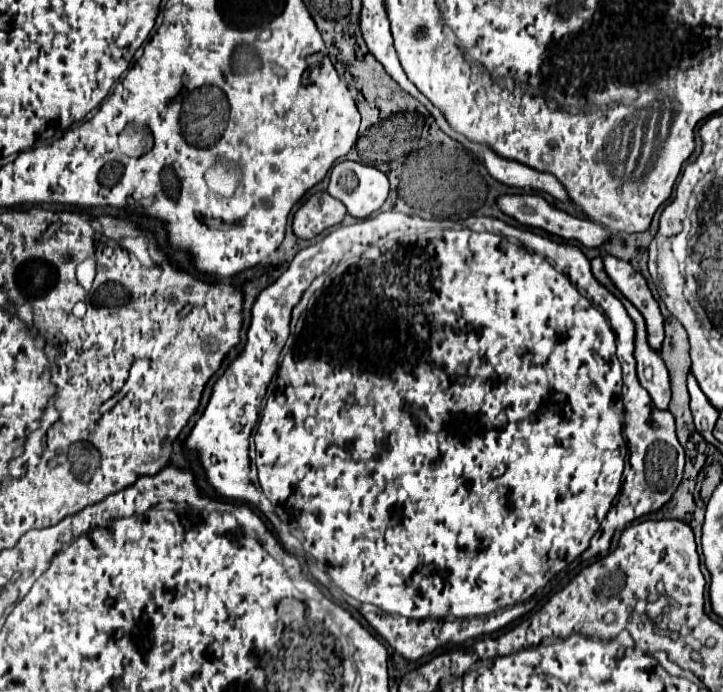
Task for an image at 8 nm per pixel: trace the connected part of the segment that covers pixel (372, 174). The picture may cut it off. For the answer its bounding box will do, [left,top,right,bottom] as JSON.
[327,160,389,218]

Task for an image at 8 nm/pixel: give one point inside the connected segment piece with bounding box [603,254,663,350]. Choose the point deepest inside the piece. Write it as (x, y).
(631, 284)

